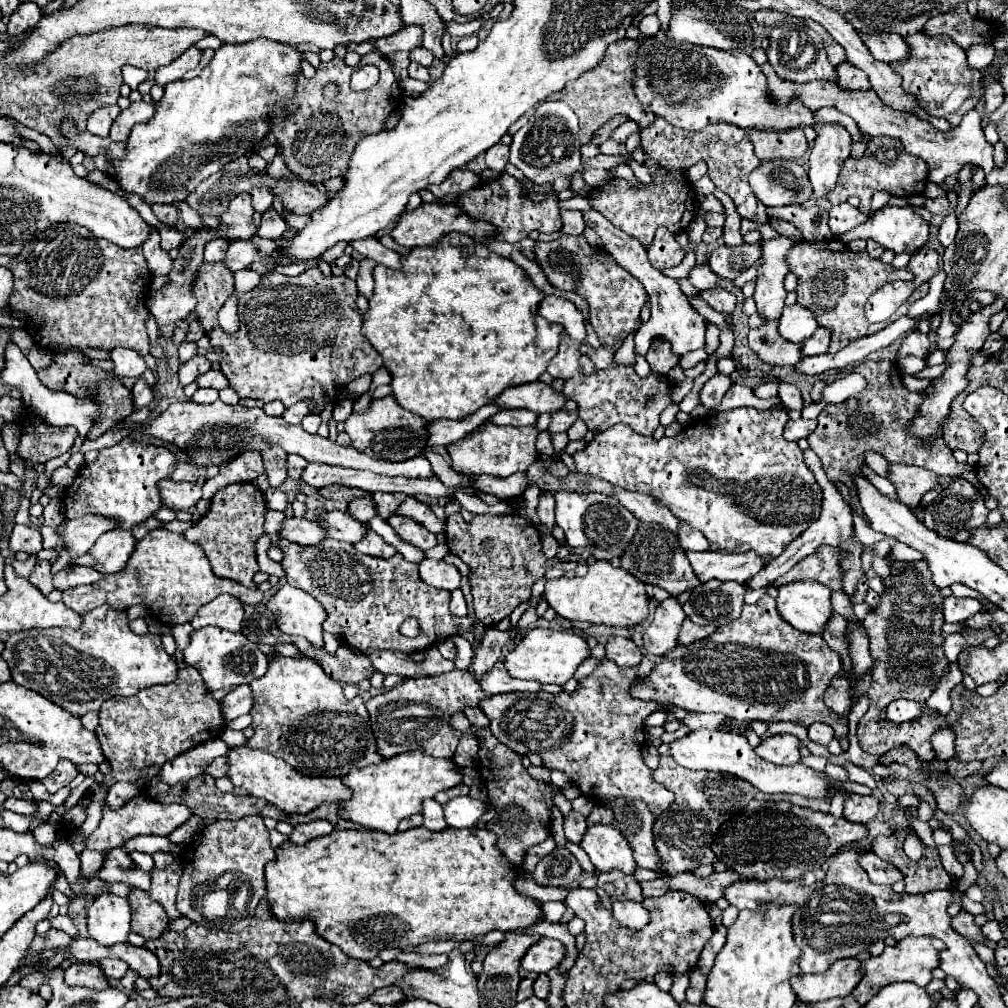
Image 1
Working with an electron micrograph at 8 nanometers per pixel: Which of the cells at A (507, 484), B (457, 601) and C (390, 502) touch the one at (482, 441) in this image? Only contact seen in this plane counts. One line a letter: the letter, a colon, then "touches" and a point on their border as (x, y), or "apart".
A: touches (495, 475)
B: apart
C: apart

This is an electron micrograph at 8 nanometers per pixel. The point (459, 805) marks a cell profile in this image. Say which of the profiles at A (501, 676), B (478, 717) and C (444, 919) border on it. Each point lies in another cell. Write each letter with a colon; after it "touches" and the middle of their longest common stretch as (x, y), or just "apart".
A: apart
B: apart
C: touches (461, 828)

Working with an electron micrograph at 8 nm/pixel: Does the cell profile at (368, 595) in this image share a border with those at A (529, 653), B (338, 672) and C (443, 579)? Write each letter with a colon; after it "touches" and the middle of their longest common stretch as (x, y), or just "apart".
A: apart
B: touches (352, 647)
C: touches (428, 584)

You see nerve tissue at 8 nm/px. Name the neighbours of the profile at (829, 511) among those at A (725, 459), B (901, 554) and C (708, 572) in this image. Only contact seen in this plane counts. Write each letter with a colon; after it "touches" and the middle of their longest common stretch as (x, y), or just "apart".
A: touches (820, 510)
B: apart
C: touches (758, 572)

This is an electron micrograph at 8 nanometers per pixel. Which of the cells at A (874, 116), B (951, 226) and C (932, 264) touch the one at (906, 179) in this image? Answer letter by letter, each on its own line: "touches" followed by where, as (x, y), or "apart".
A: touches (906, 150)
B: apart
C: apart

